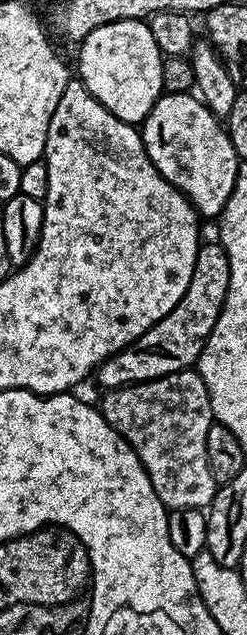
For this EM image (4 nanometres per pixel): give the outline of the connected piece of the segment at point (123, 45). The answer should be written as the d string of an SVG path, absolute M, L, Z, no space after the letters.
M124 19L99 25L86 39L80 40L81 72L79 78L119 121L134 125L144 124L145 118L163 94L161 64L163 56L155 37L151 37L148 22Z

